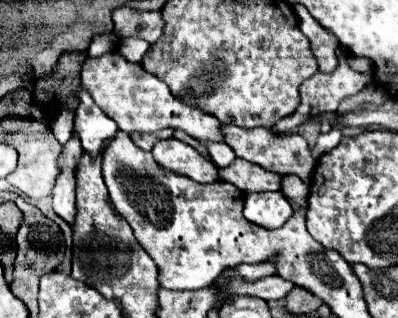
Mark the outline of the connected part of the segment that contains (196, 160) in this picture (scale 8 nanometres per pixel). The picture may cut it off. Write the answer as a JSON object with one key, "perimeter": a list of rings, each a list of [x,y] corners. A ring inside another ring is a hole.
{"perimeter":[[[176,138],[160,140],[154,146],[152,154],[162,168],[188,176],[194,182],[210,184],[210,182],[218,180],[218,166],[214,162],[208,162],[206,158],[202,158],[192,146],[176,140]]]}

